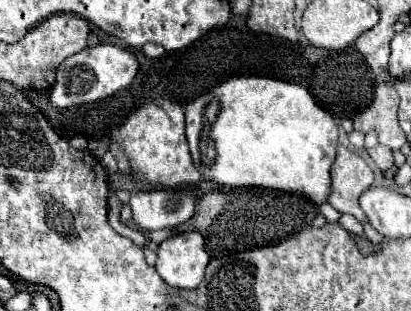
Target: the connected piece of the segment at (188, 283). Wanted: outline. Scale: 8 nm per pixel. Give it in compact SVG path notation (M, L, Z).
M186 231L164 239L156 253L158 261L154 269L168 285L178 289L196 289L202 283L210 257L198 231Z

